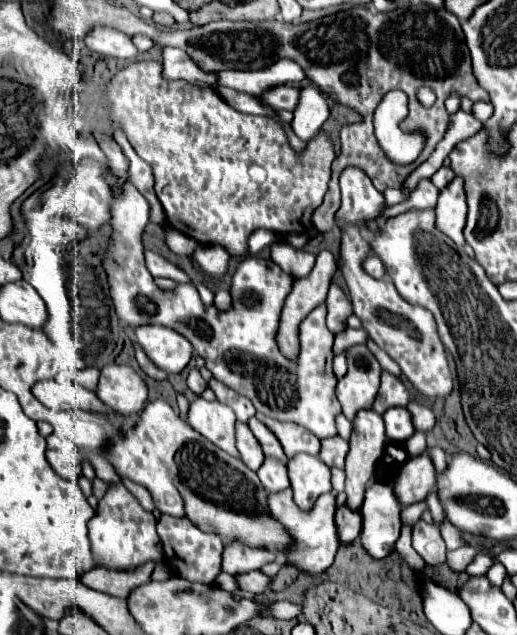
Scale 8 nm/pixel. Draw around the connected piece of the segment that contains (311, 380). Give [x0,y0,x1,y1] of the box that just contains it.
[94,130,340,438]

